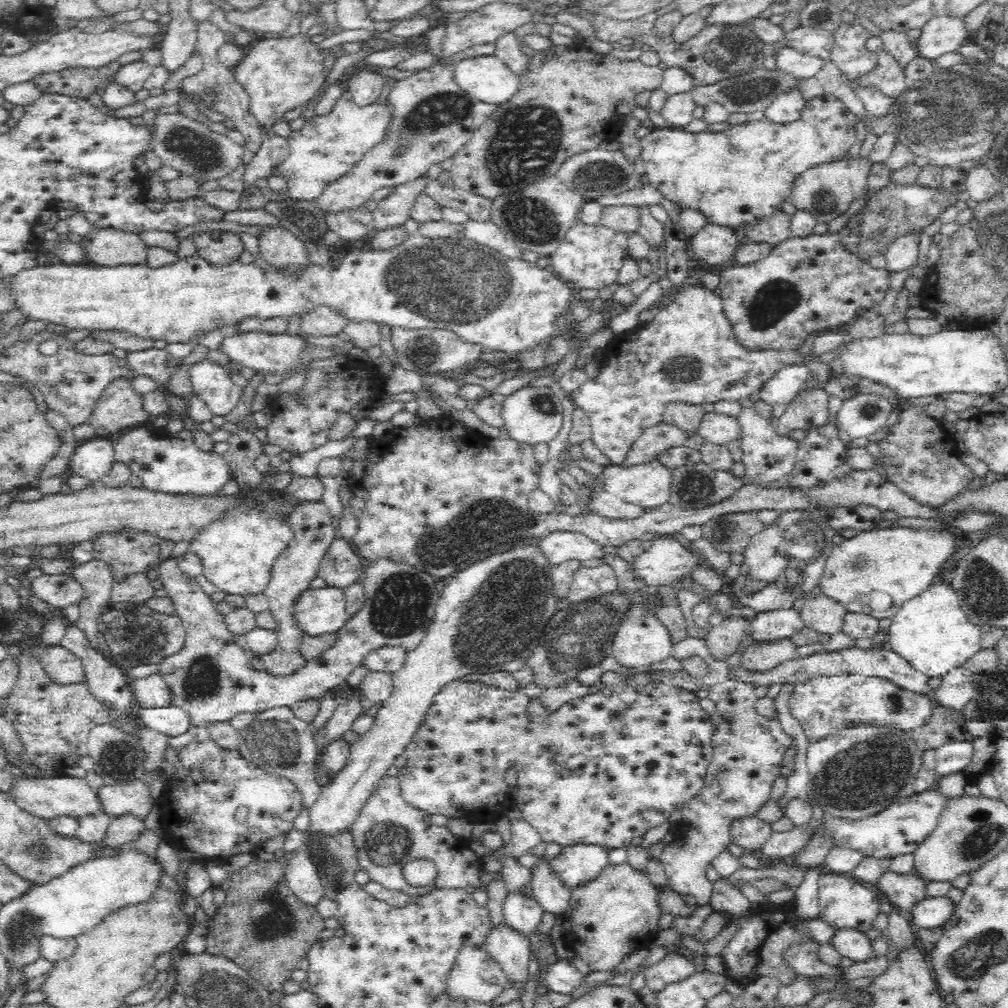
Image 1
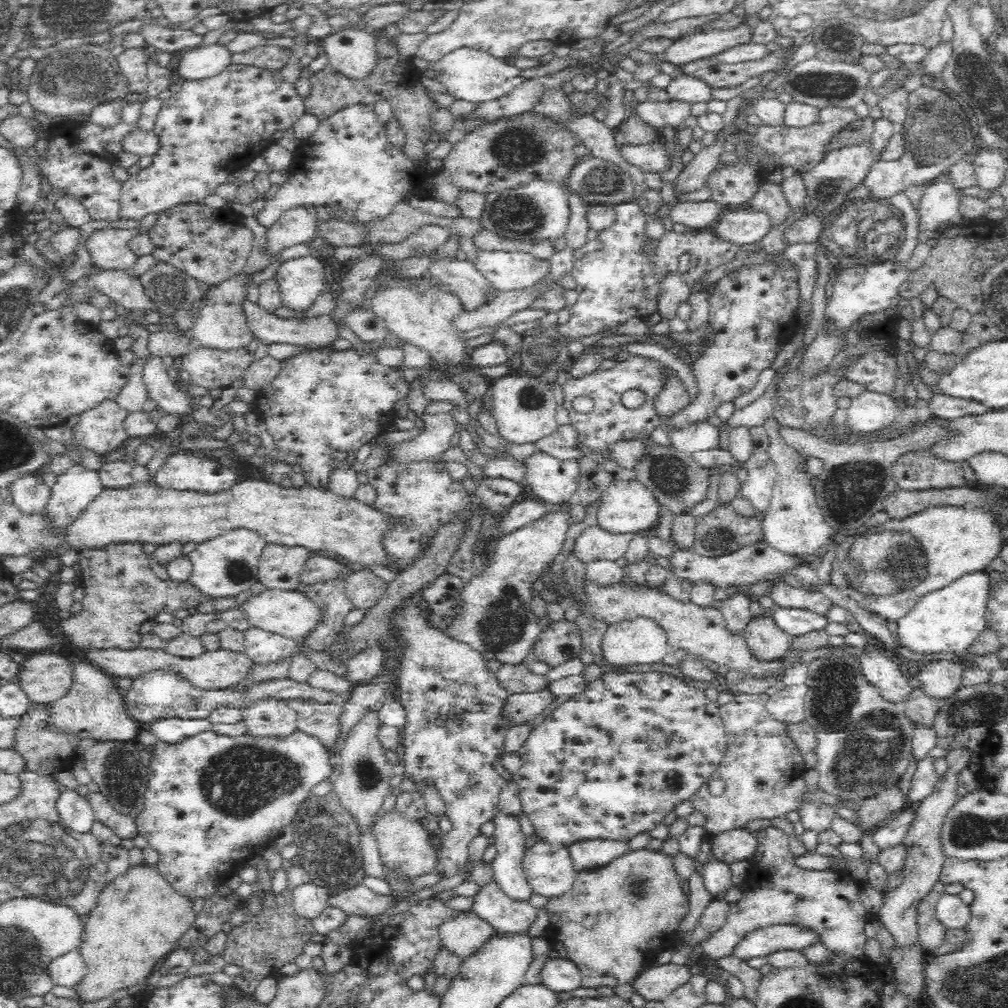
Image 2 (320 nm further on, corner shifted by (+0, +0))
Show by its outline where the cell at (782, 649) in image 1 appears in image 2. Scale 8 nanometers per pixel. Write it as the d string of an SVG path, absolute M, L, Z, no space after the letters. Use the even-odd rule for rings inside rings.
M772 616L753 617L741 635L752 657L760 662L780 660L795 643L789 634L776 626Z

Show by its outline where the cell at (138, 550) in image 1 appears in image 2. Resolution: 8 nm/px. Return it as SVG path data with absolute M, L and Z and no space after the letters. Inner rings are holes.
M124 543L108 545L100 550L84 549L79 552L84 597L82 610L67 619L62 619L62 634L65 640L77 648L117 648L118 650L134 650L139 647L140 626L144 621L156 616L161 611L173 613L179 608L196 607L200 592L188 581L176 584L169 578L160 579L153 571L150 557L144 553L140 543Z

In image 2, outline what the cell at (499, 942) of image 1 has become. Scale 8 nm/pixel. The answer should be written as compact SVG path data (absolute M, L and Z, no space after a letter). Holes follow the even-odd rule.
M494 881L481 887L472 912L502 937L526 934L538 916L529 902L511 901Z

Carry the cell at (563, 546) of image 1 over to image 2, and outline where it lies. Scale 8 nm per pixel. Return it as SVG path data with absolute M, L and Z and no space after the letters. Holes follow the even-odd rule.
M598 523L594 526L586 526L580 536L576 538L571 551L572 558L582 564L588 564L595 560L611 560L614 562L624 556L632 533L610 532L602 528Z

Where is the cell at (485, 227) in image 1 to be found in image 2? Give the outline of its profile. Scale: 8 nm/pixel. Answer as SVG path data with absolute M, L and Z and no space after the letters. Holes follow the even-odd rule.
M477 249L474 258L471 260L474 266L492 283L492 286L498 292L514 291L522 289L524 286L532 286L548 270L548 261L546 259L536 258L528 252Z

